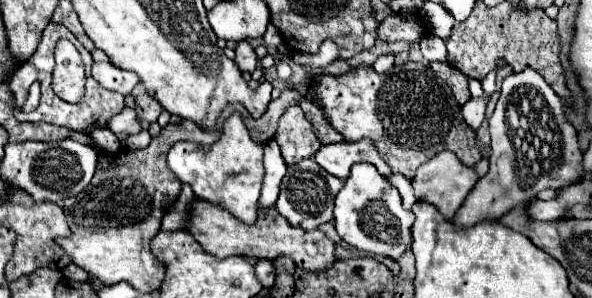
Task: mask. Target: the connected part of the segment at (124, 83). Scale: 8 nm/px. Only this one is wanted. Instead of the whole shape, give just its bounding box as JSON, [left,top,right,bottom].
[92,62,140,94]

